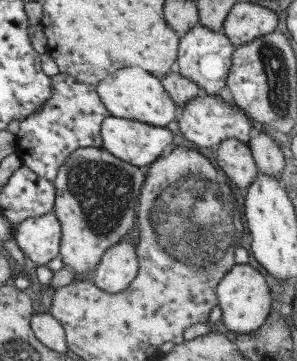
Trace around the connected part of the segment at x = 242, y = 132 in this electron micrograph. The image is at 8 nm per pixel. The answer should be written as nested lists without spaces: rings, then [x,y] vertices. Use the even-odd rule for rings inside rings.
[[[207,95],[203,96],[203,98],[198,98],[195,96],[183,109],[178,111],[176,121],[183,136],[189,142],[198,146],[200,151],[204,148],[214,151],[214,148],[220,142],[228,138],[245,142],[247,145],[250,140],[249,130],[251,130],[251,124],[247,116],[239,108],[236,110],[235,108],[231,108],[227,103],[223,103],[219,97]]]

